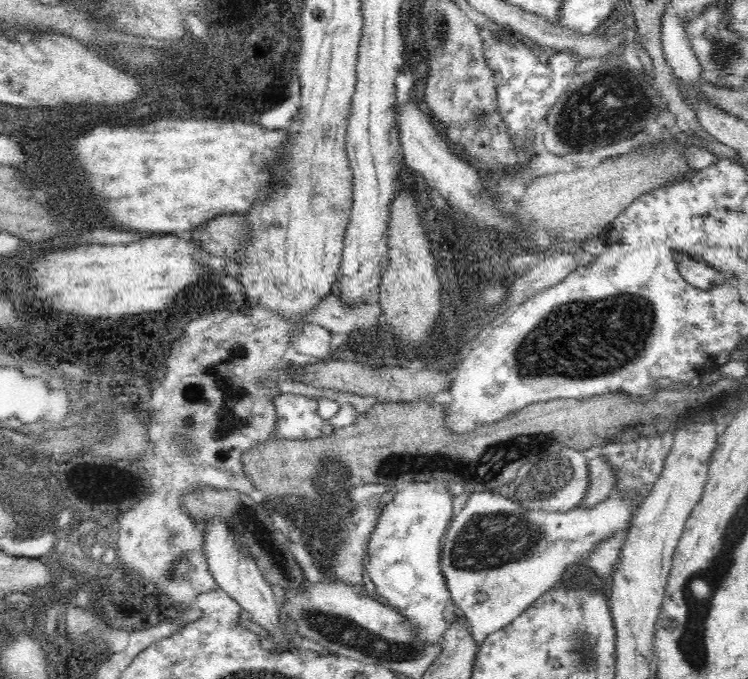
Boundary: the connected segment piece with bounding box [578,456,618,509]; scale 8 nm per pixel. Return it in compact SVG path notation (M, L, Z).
M598 456L588 461L590 469L590 488L586 498L580 502L578 508L592 509L610 497L612 488L618 484L616 479L616 469L610 467L610 462Z

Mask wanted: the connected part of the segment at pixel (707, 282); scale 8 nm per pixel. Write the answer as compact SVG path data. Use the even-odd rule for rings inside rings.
M678 255L675 261L684 281L700 290L716 288L717 285L727 281L727 277L722 272L704 261L692 259L688 255Z

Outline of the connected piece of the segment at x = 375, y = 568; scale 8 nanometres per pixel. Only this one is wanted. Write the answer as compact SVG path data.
M430 480L429 482L407 483L399 488L393 501L386 504L378 518L377 528L372 534L367 553L369 561L366 565L370 580L375 584L376 597L385 601L412 625L417 638L425 644L436 644L443 638L448 626L443 616L446 603L451 598L446 577L441 567L441 548L449 524L453 519L454 496L447 488L451 482Z

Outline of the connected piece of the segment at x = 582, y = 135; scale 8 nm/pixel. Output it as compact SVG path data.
M605 63L597 69L577 74L566 90L559 96L555 105L547 114L548 130L544 134L545 150L556 156L580 154L580 152L594 152L598 148L606 148L610 144L634 137L643 131L648 122L658 118L658 114L667 106L659 88L644 70L636 70L625 63Z

